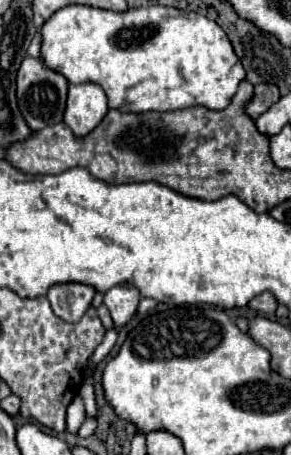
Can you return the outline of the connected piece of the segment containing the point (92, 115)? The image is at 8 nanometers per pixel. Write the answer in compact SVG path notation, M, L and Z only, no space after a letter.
M69 84L65 124L75 136L89 134L107 114L107 96L99 84Z

